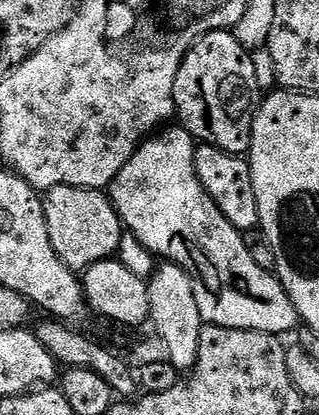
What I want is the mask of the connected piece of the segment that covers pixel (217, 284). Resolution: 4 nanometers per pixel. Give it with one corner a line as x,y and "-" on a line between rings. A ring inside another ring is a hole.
179,124
169,125
140,143
110,187
112,207
118,212
123,229
132,230
133,236
150,253
157,254
157,259
175,262
188,273
194,284
198,312
207,325
242,328
277,336
285,336
292,329
295,331
301,325
300,313
284,291
280,279
273,271
258,268
251,245
247,241
244,243
245,235
236,230
226,216
222,216
214,200
210,200
202,188
196,175
196,147
192,133

